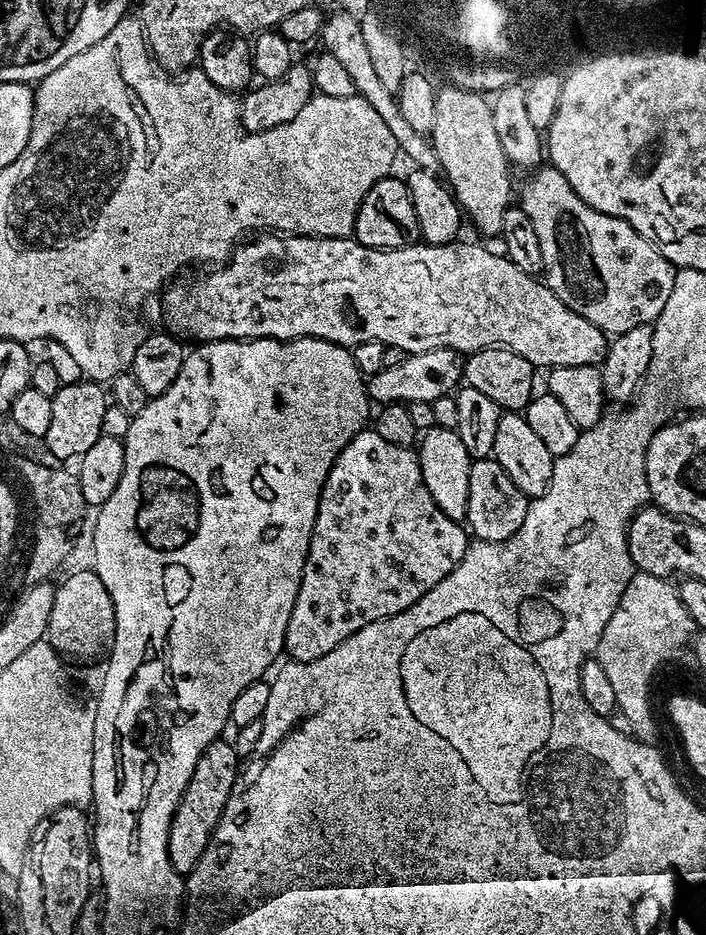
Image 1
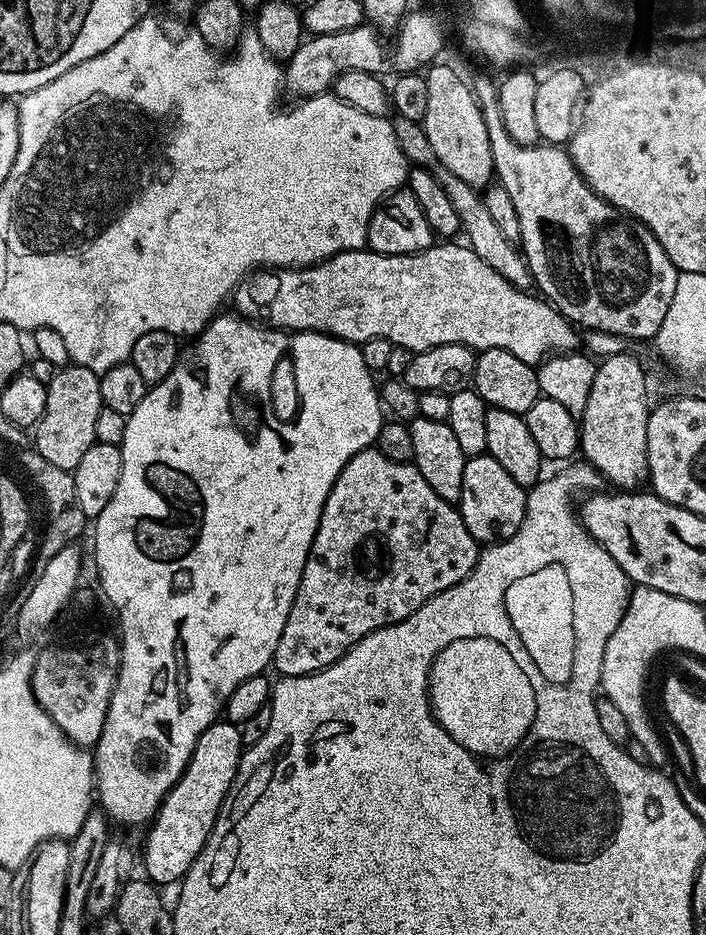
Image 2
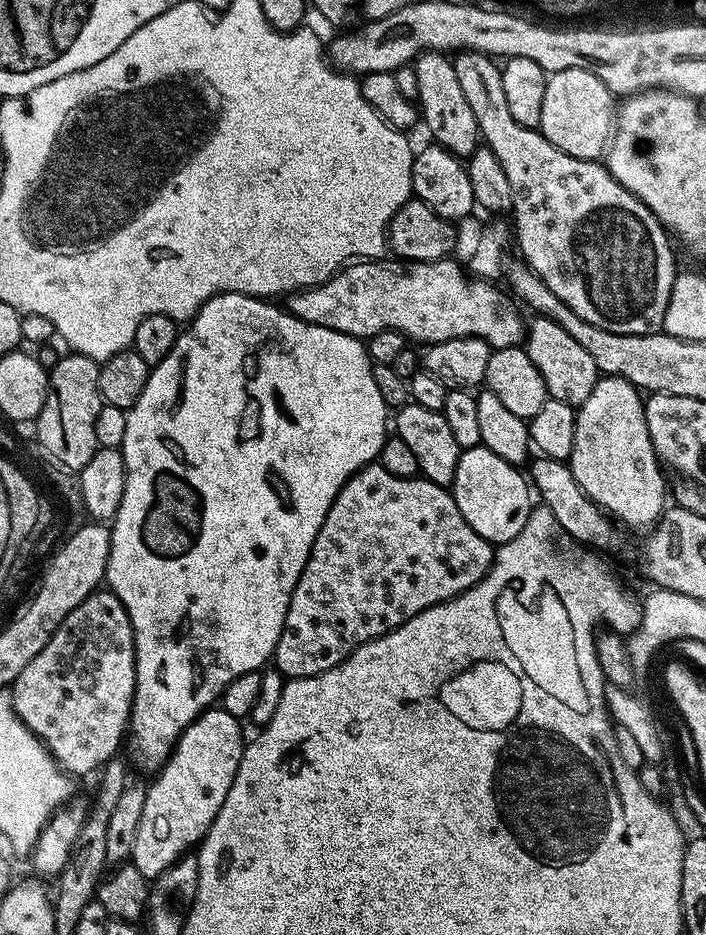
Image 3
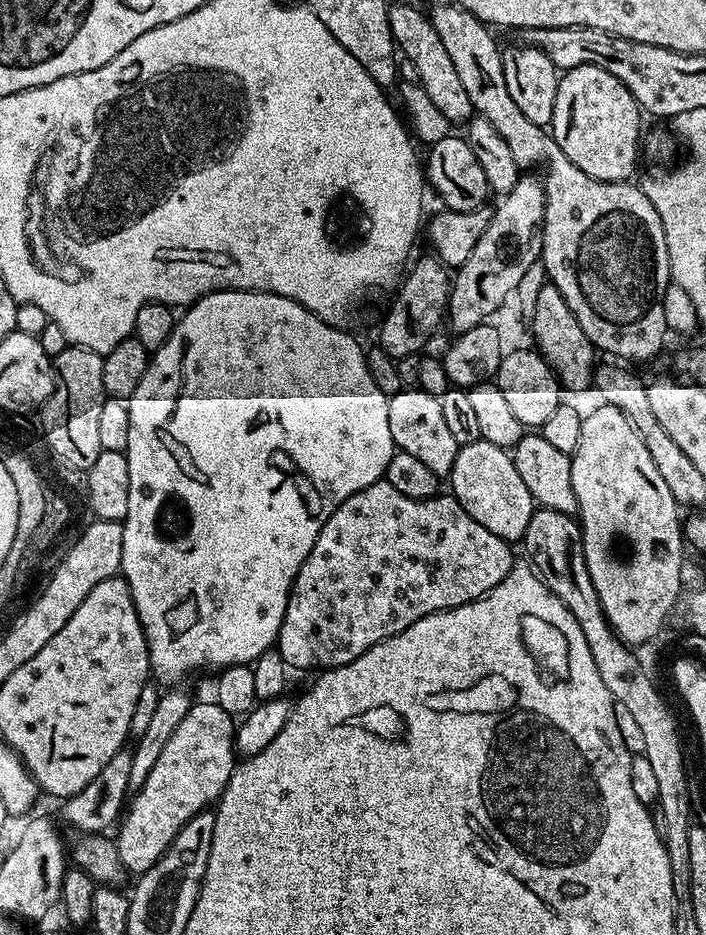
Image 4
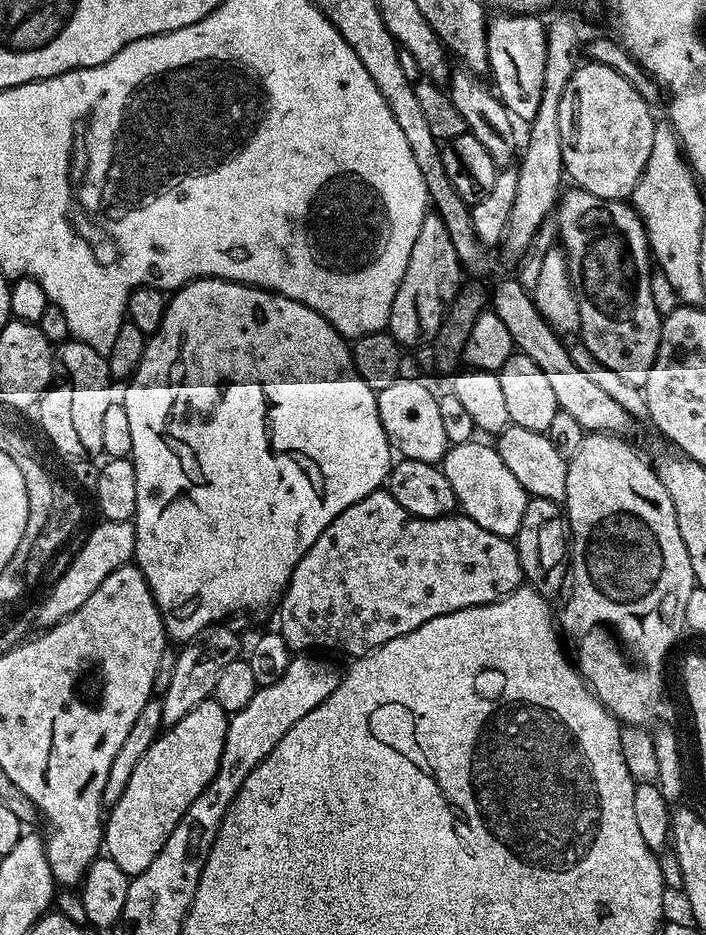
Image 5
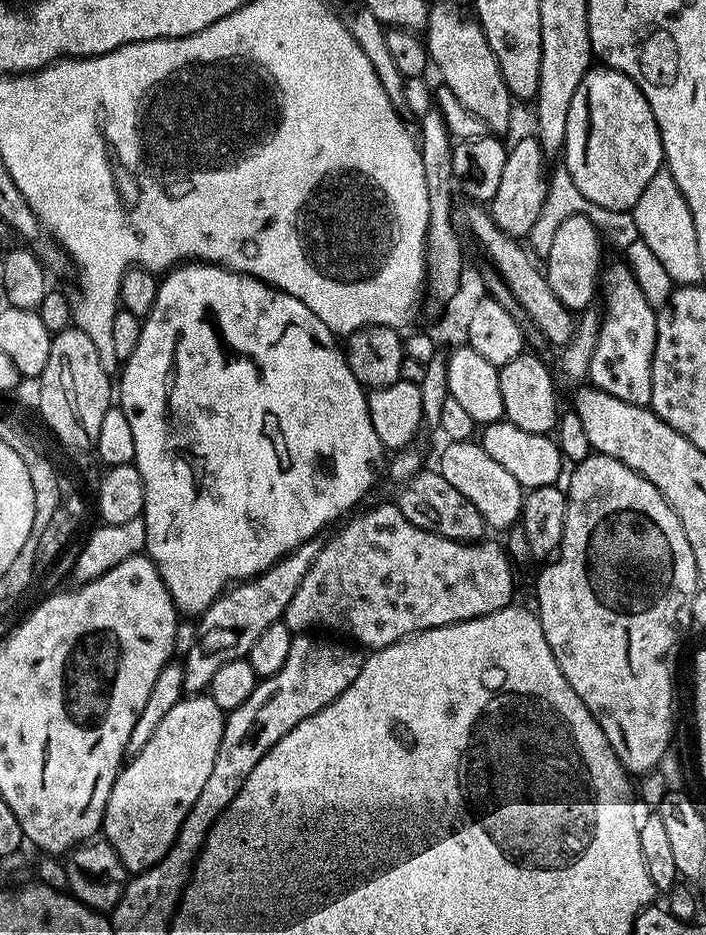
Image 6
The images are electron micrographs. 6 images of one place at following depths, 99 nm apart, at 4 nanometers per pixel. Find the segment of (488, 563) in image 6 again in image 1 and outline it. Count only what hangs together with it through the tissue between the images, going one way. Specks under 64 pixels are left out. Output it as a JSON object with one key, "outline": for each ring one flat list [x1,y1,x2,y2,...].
{"outline":[[361,430,357,436,350,438,350,442,338,454,334,466,330,466,330,474,320,491,320,501,312,527,308,557,304,559,304,576,300,579,298,598,294,602,294,610,290,614,290,622,286,622,284,652,288,656,287,659,292,662,314,662,314,658,322,658,322,654,334,650,334,646,338,646,343,640,350,638,350,634,362,630,362,626,370,626,370,622,385,620,388,616,393,616,414,606,414,602,418,602,418,598,422,598,422,594,434,590,434,586,438,586,438,582,442,582,442,578,446,578,446,574,450,574,450,570,454,570,454,566,458,566,458,562,462,562,462,554,466,554,469,543,470,536,465,525,446,518,446,514,442,514,442,510,438,510,434,498,430,498,430,490,426,490,426,482,422,482,419,455,411,447,386,442,385,438,380,438,373,430]]}

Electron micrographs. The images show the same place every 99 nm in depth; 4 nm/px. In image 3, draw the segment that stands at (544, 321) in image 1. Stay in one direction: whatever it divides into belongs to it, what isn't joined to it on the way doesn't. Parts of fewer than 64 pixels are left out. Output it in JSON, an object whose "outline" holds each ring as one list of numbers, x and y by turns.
{"outline":[[377,258,352,262,341,268,325,284,291,293,287,297,286,308,300,320,338,330,347,336,367,338,377,336,379,332,401,332,409,341,417,340,412,342,420,346,446,342,450,338,477,336,494,350,517,347,526,336,526,320,520,317,521,309,517,301,507,291,499,292,495,283,470,278,469,273,461,265,460,269,454,261,449,258,434,262,414,260,404,263,396,258]]}

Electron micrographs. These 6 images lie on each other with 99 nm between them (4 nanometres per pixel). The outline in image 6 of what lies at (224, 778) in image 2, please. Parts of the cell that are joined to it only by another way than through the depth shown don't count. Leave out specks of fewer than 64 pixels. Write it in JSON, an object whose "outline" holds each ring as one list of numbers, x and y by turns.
{"outline":[[207,694,185,695,178,706,173,706,166,718,162,718,150,742,146,742,146,746,142,746,142,750,138,750,138,754,121,767,106,802,102,836,110,842,110,846,114,846,129,873,145,872,170,850,186,814,190,814,198,793,210,778,210,770,214,770,214,758,218,755,218,742,222,742,225,719,226,714,214,698]]}

